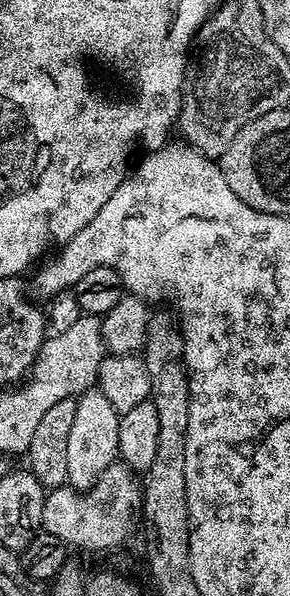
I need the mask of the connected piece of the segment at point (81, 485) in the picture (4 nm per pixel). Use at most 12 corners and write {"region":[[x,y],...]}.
{"region":[[93,386],[76,400],[67,483],[93,489],[120,455],[121,414]]}

